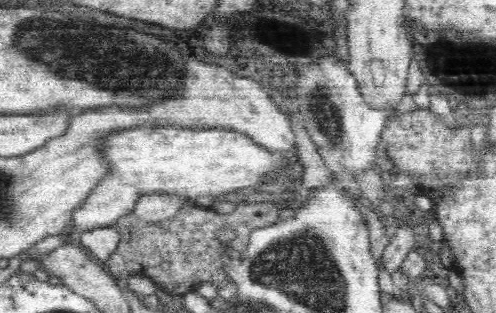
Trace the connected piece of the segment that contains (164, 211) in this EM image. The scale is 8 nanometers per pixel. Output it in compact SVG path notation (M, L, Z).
M148 194L140 197L126 216L134 216L150 224L168 222L178 215L182 206L187 205L186 199L176 194Z

